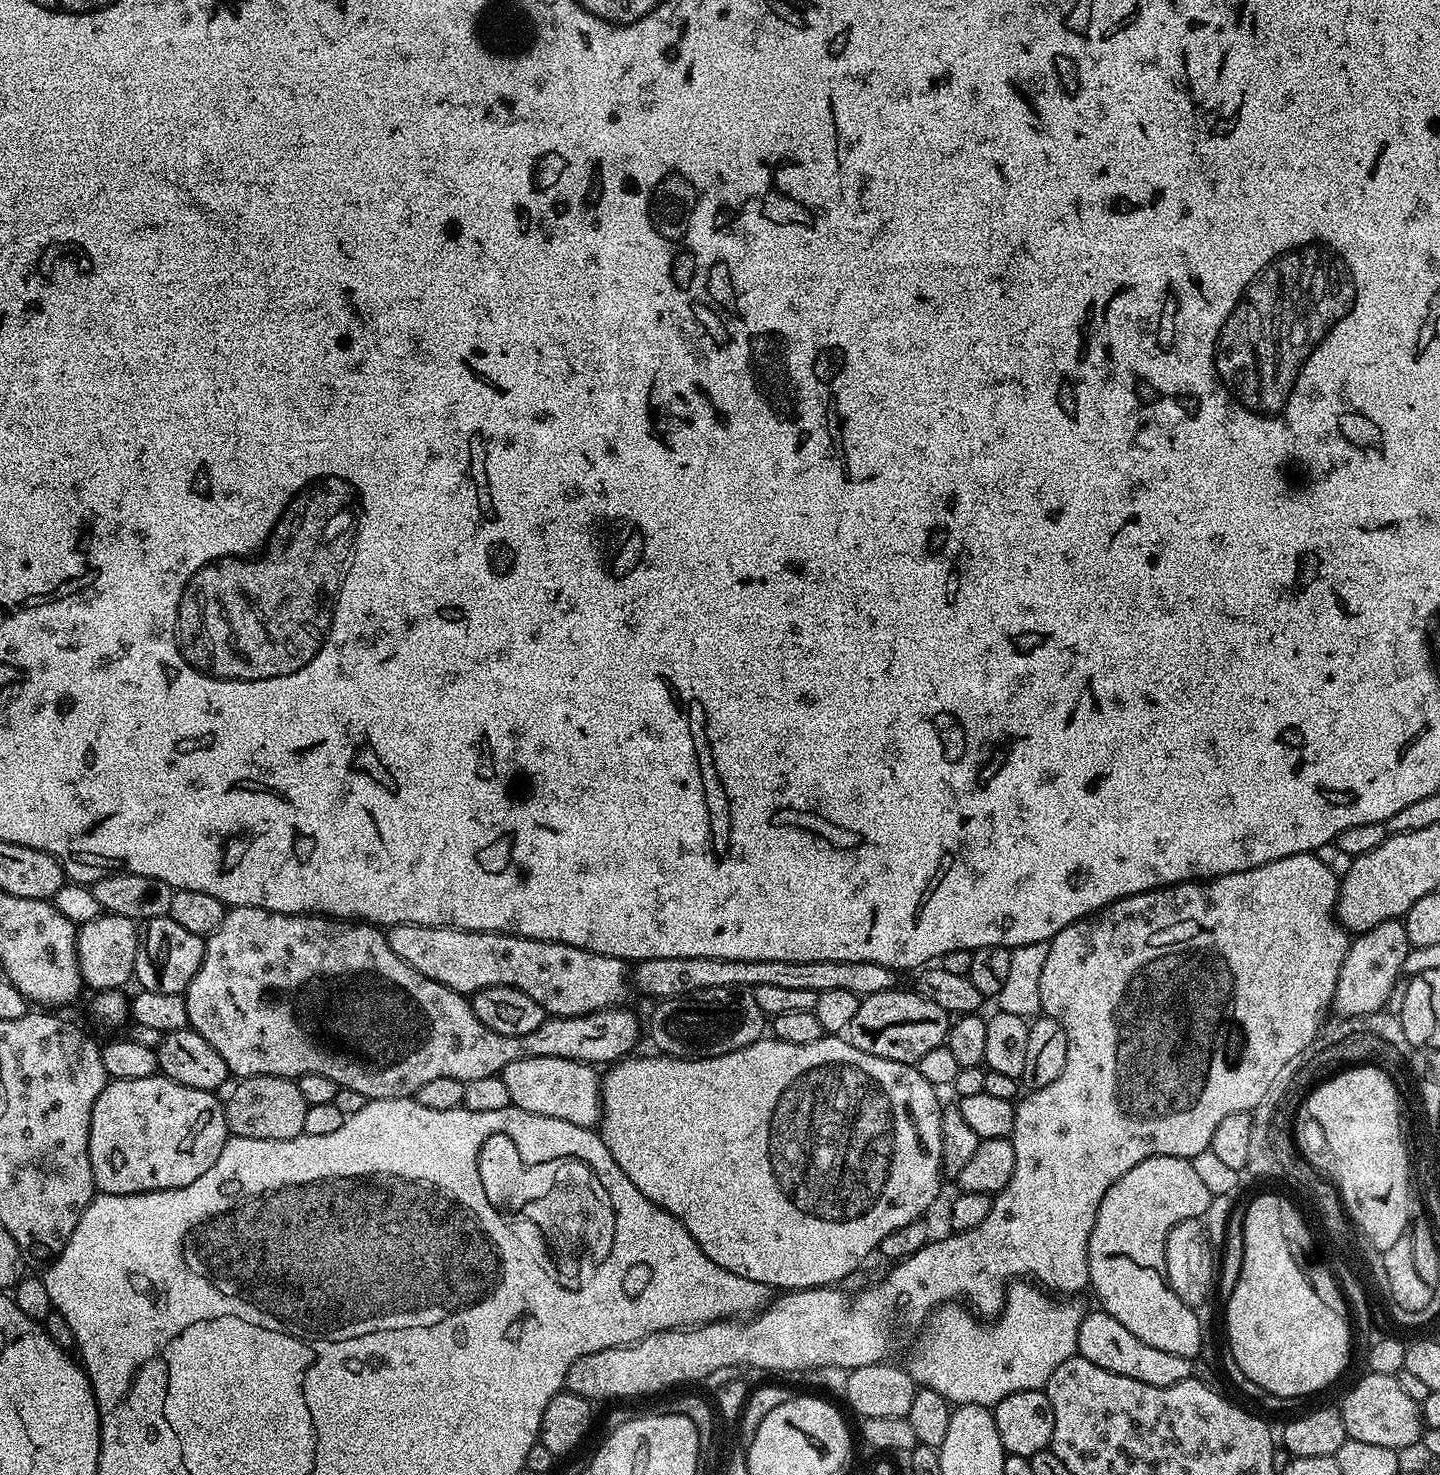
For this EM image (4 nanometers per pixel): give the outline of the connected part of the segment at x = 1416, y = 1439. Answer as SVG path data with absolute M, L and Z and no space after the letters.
M1377 1372L1364 1377L1348 1392L1342 1403L1347 1435L1358 1442L1374 1442L1374 1446L1386 1446L1405 1450L1411 1444L1419 1445L1422 1435L1421 1405L1402 1390L1396 1376L1383 1376Z

